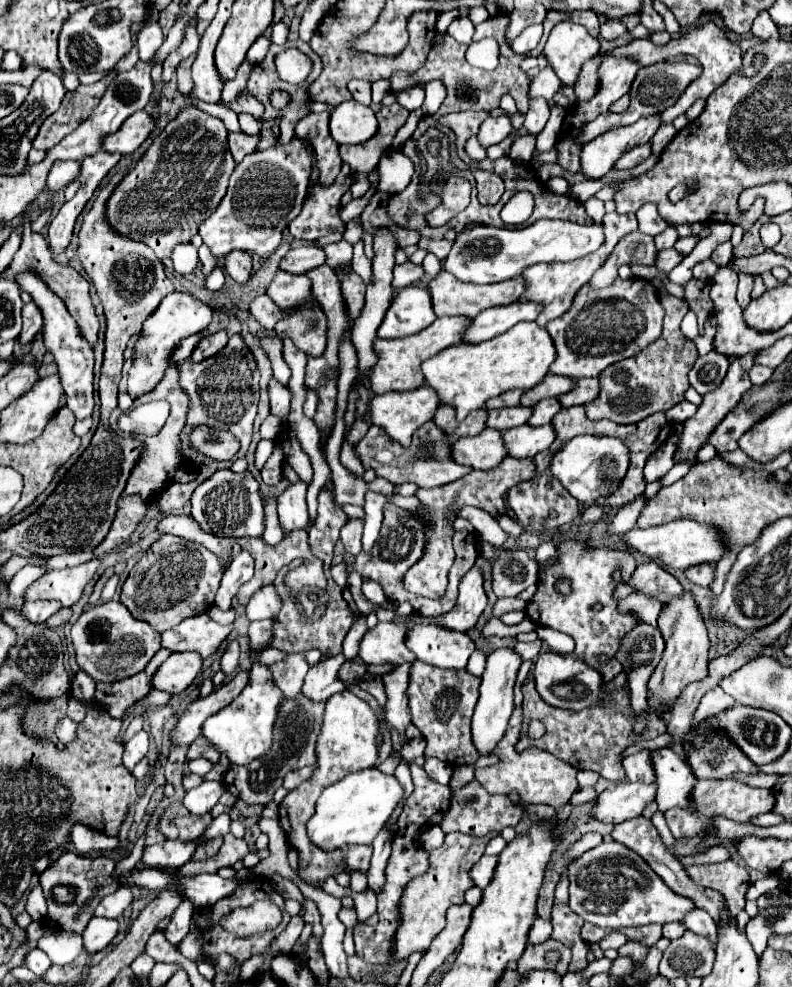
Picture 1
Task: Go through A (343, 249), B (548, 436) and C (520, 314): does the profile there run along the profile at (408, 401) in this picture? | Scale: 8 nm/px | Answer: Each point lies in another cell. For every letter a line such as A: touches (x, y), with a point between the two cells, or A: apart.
A: apart
B: apart
C: apart

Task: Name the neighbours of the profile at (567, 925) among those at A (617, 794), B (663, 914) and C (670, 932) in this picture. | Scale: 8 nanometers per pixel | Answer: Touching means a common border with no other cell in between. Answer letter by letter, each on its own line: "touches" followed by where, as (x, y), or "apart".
A: apart
B: touches (567, 899)
C: apart

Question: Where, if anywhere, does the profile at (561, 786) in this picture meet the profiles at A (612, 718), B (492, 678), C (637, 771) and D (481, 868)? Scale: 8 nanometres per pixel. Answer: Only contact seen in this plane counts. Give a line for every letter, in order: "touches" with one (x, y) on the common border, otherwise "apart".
A: touches (538, 747)
B: touches (504, 732)
C: apart
D: apart

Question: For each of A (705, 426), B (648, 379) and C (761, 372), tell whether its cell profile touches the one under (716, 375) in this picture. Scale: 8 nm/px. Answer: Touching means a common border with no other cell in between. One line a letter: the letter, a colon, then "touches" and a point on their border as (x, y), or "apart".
A: touches (720, 382)
B: touches (690, 370)
C: apart

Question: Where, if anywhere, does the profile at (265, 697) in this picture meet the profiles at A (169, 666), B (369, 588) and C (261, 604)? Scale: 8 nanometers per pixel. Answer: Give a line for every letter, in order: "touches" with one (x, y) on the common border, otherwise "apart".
A: apart
B: apart
C: touches (262, 619)

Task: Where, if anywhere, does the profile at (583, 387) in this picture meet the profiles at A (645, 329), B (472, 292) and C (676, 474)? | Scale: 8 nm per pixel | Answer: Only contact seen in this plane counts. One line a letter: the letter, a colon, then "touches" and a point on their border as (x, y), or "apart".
A: touches (586, 378)
B: apart
C: apart

